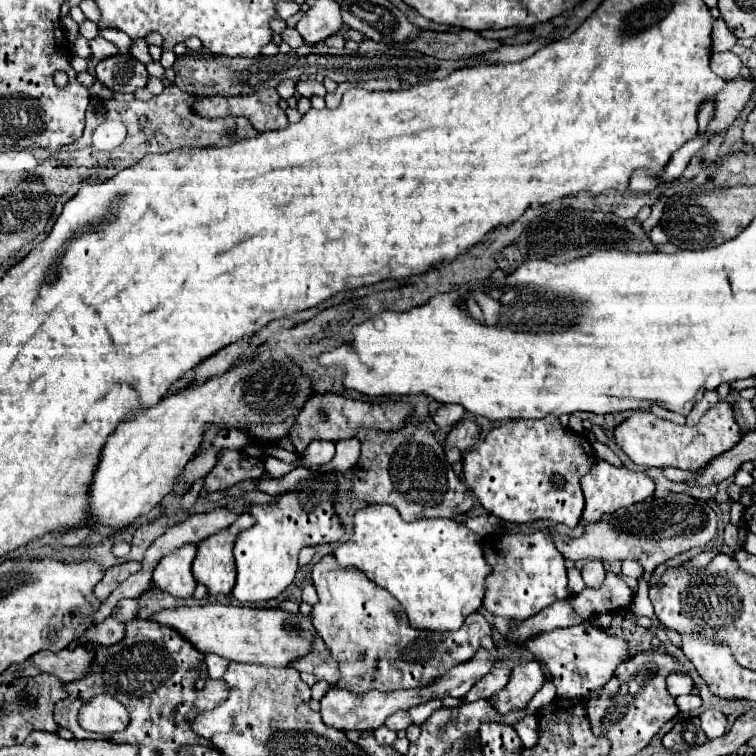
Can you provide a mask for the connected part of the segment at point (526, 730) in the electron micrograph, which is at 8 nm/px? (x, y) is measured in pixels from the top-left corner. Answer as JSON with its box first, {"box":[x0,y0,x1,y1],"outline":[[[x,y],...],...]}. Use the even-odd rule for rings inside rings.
{"box":[513,714,537,748],"outline":[[[525,714],[521,720],[517,720],[513,724],[513,728],[517,730],[525,748],[531,748],[535,744],[535,740],[537,740],[537,720],[535,720],[533,714]]]}

